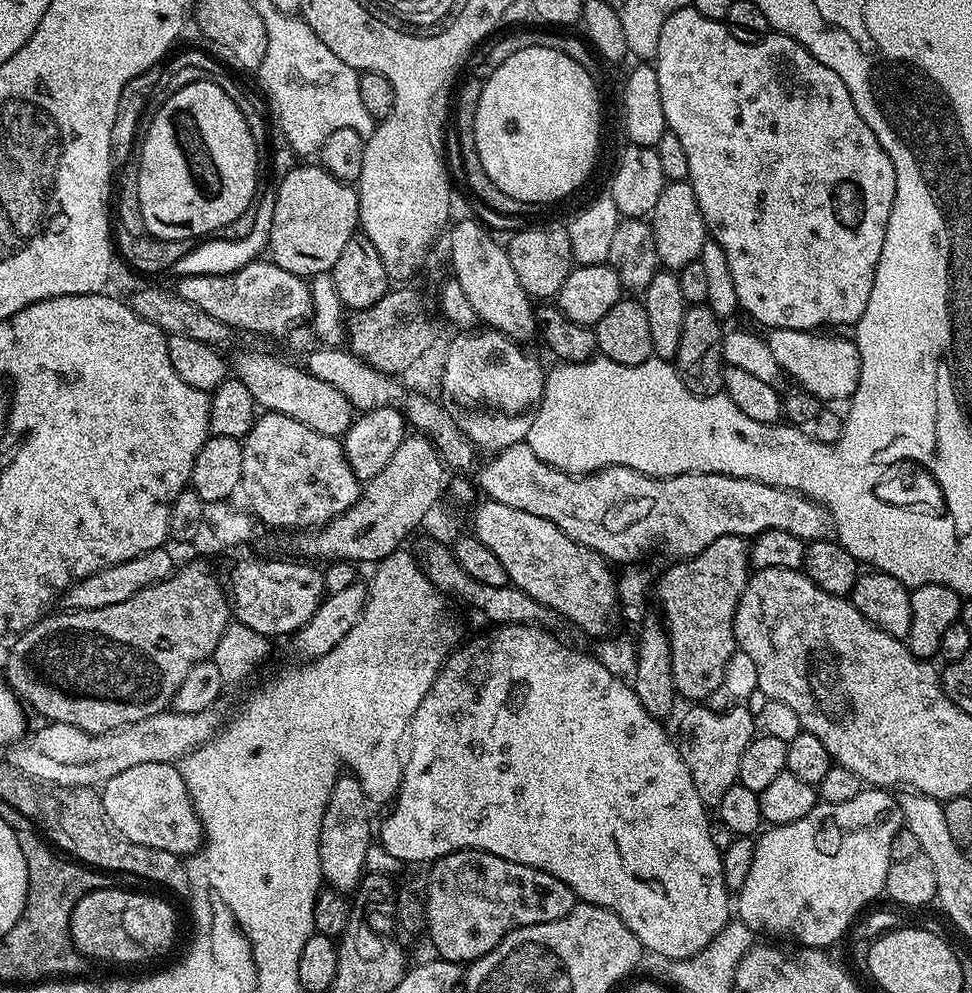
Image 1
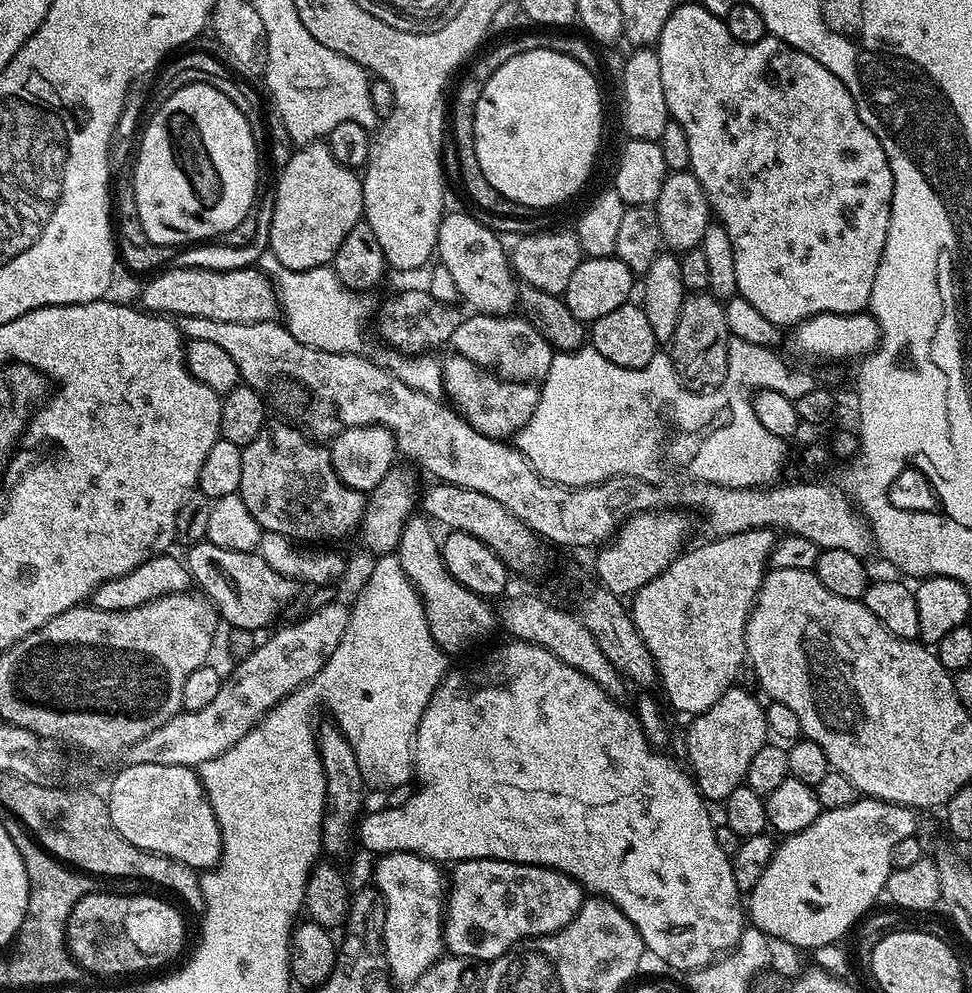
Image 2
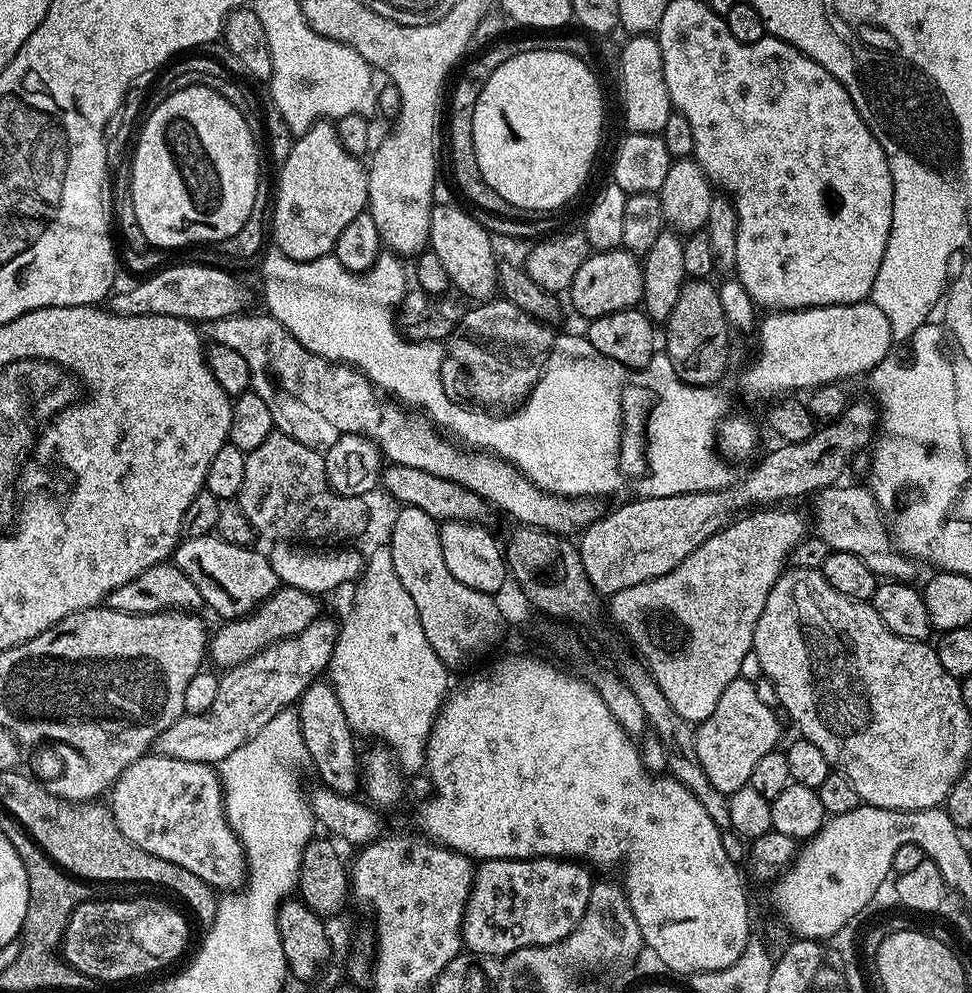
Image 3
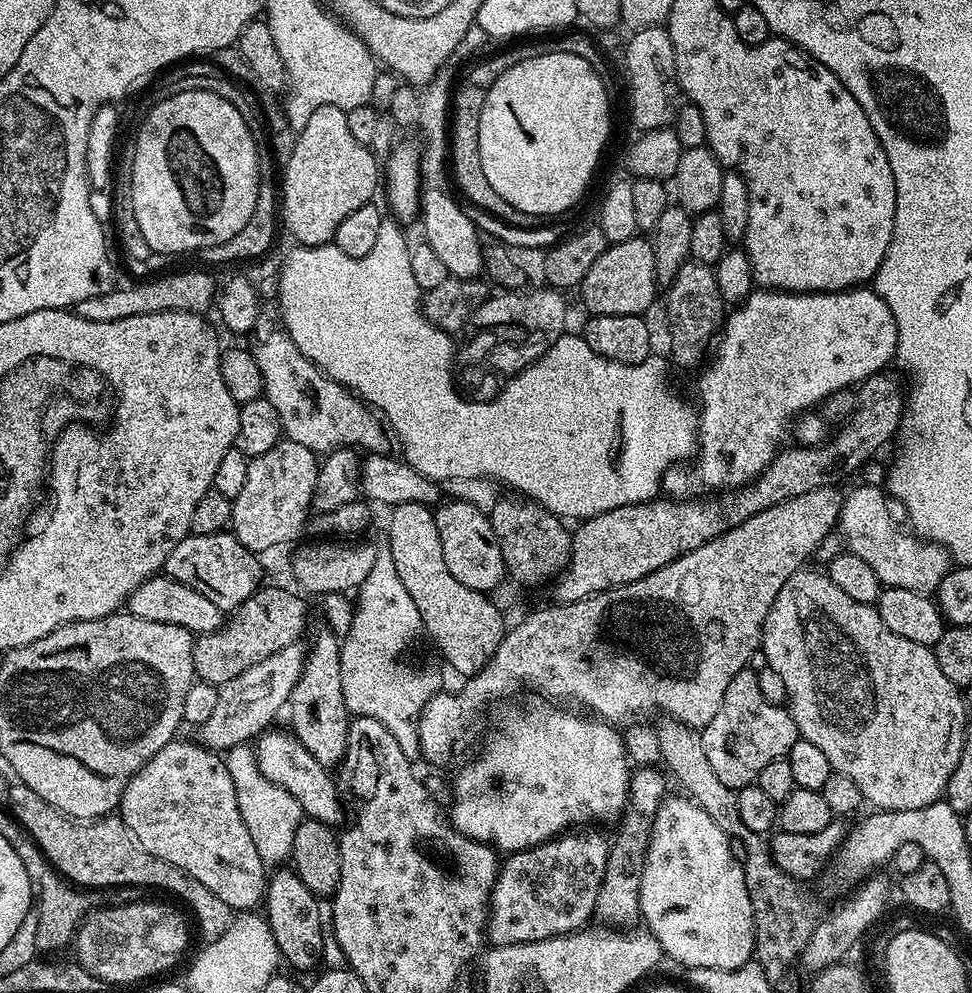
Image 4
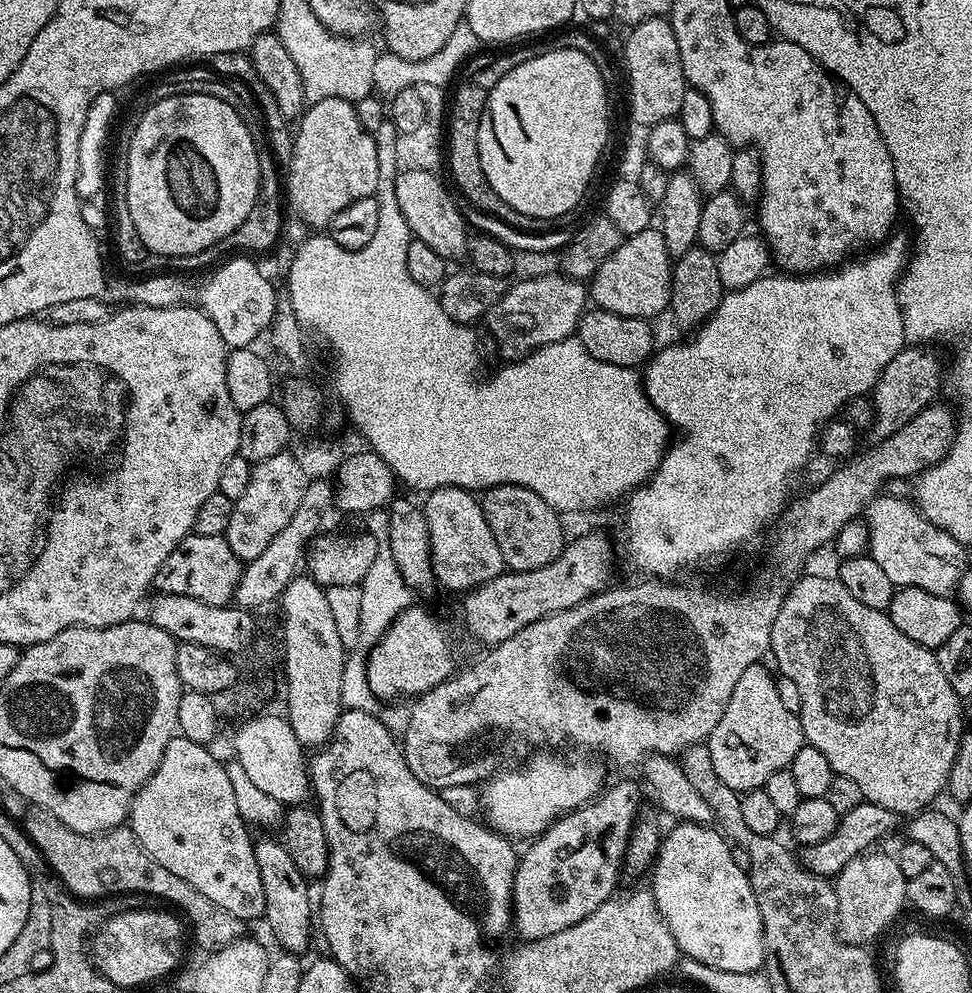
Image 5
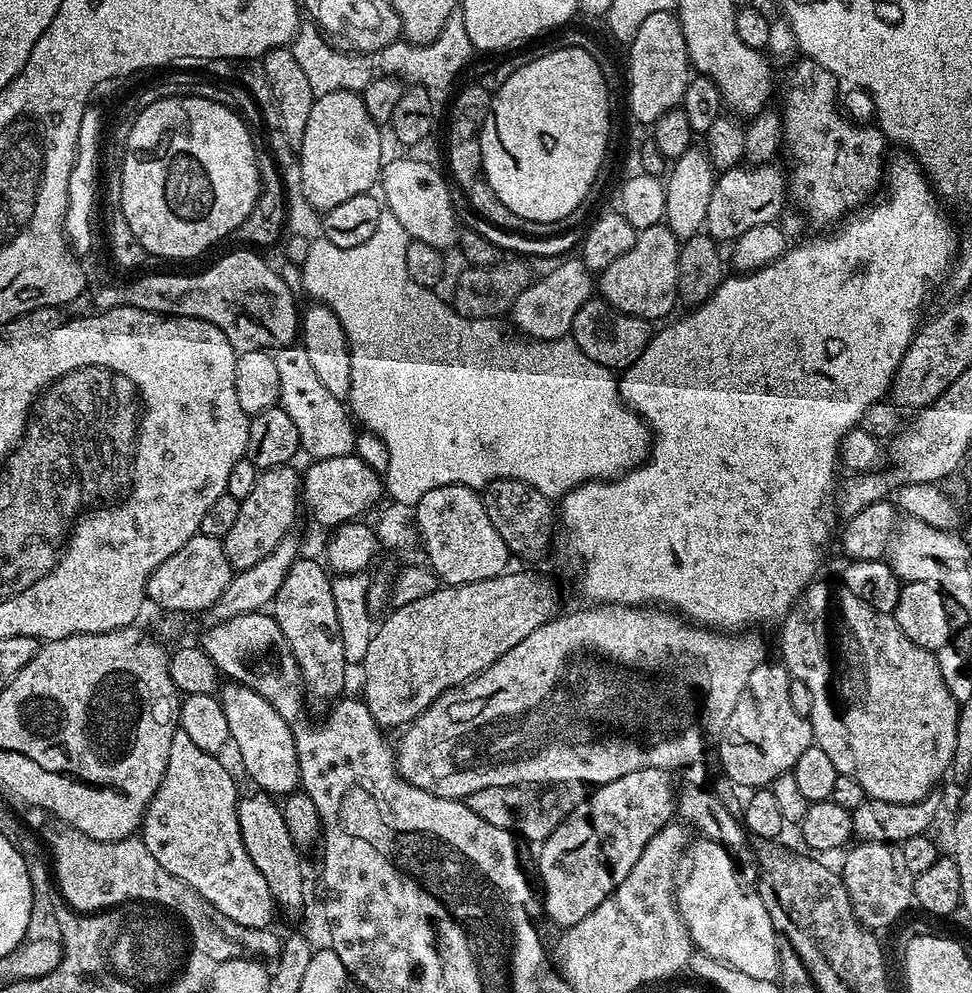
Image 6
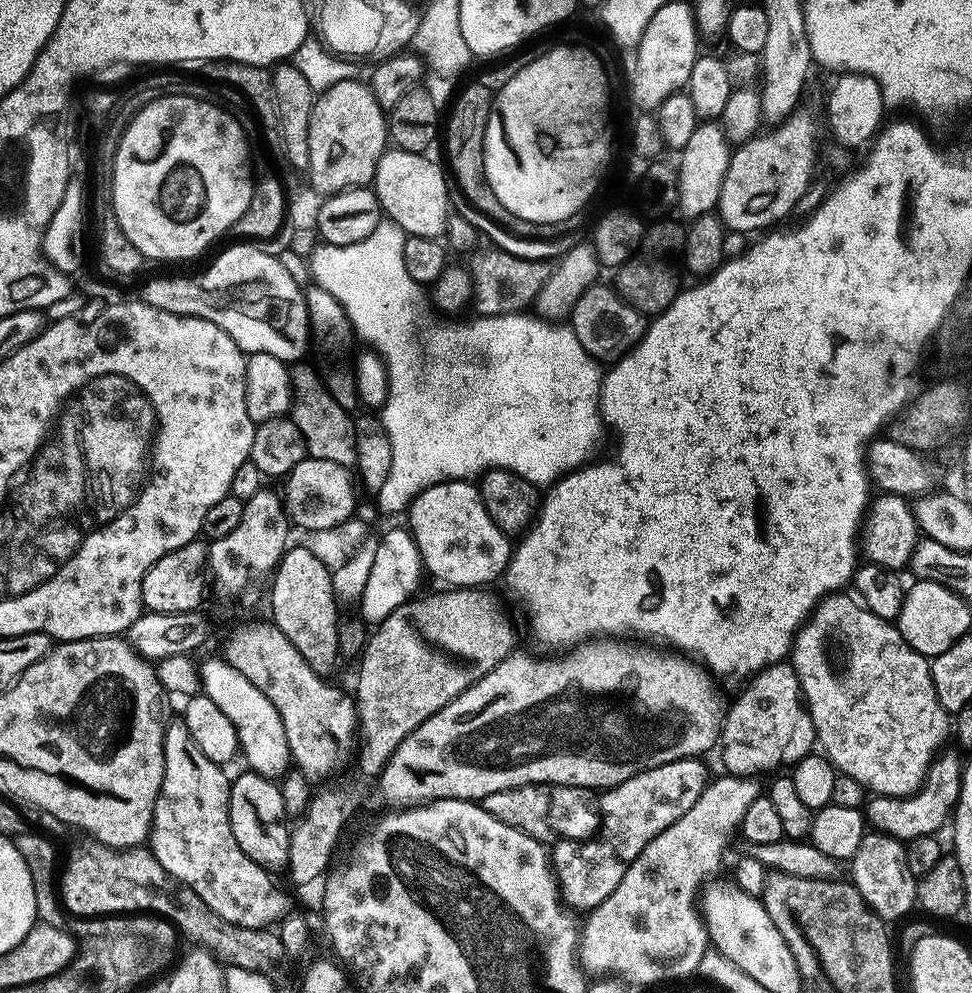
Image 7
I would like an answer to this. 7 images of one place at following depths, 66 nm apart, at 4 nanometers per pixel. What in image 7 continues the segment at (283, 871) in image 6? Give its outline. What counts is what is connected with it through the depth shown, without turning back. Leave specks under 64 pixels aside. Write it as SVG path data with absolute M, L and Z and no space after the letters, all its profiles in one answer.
M244 770L237 780L235 777L228 790L228 813L234 840L242 846L246 858L269 870L283 869L287 865L290 824L284 815L282 790L273 777L251 770Z

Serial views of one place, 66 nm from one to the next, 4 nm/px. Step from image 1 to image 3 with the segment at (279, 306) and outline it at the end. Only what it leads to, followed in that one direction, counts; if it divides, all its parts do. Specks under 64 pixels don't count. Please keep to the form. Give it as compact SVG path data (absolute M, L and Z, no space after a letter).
M170 264L137 279L134 290L126 294L111 293L106 301L107 311L119 316L169 316L203 322L239 316L252 300L247 286L224 268L212 264Z

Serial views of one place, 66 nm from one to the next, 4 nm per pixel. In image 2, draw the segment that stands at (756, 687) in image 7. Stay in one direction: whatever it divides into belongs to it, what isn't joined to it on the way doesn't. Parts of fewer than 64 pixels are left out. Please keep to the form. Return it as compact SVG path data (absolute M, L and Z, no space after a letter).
M733 686L705 712L697 712L688 724L684 744L688 747L688 762L694 783L705 801L723 802L736 788L744 784L750 761L762 746L769 743L768 716L764 708L741 686Z

